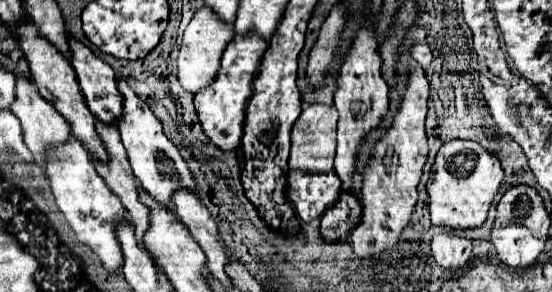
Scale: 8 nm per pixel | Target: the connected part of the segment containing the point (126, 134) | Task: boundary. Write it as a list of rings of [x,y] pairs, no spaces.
[[[118,76],[116,80],[118,80],[118,88],[122,92],[122,98],[124,98],[124,110],[122,110],[122,118],[118,122],[118,130],[122,134],[122,144],[126,148],[132,172],[152,198],[156,198],[162,206],[168,206],[172,210],[172,194],[176,192],[176,188],[186,186],[196,194],[194,178],[192,178],[186,162],[178,154],[178,148],[164,136],[162,124],[154,116],[154,112],[148,108],[148,104],[132,92],[132,88],[126,84],[124,78]]]

